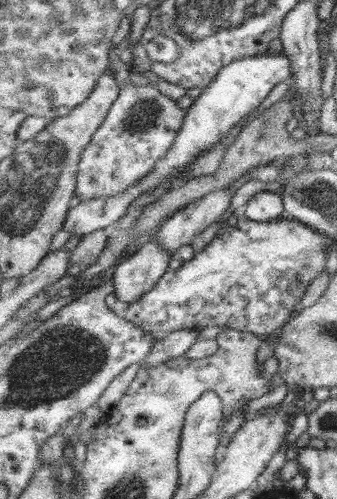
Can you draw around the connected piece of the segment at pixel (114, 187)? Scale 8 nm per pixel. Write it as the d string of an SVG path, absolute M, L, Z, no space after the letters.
M127 79L105 122L85 148L78 170L77 197L81 201L107 199L139 184L155 170L155 164L169 154L185 124L185 118L187 109L181 108L177 100L164 94L159 84L137 86Z

